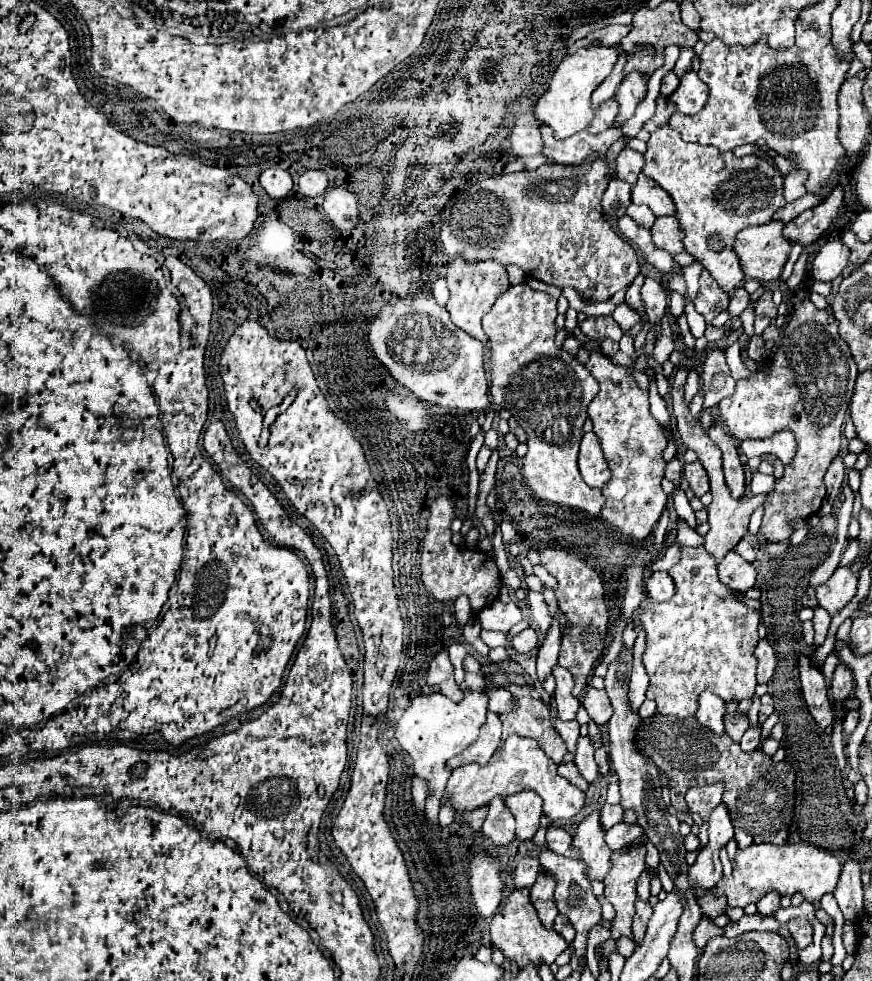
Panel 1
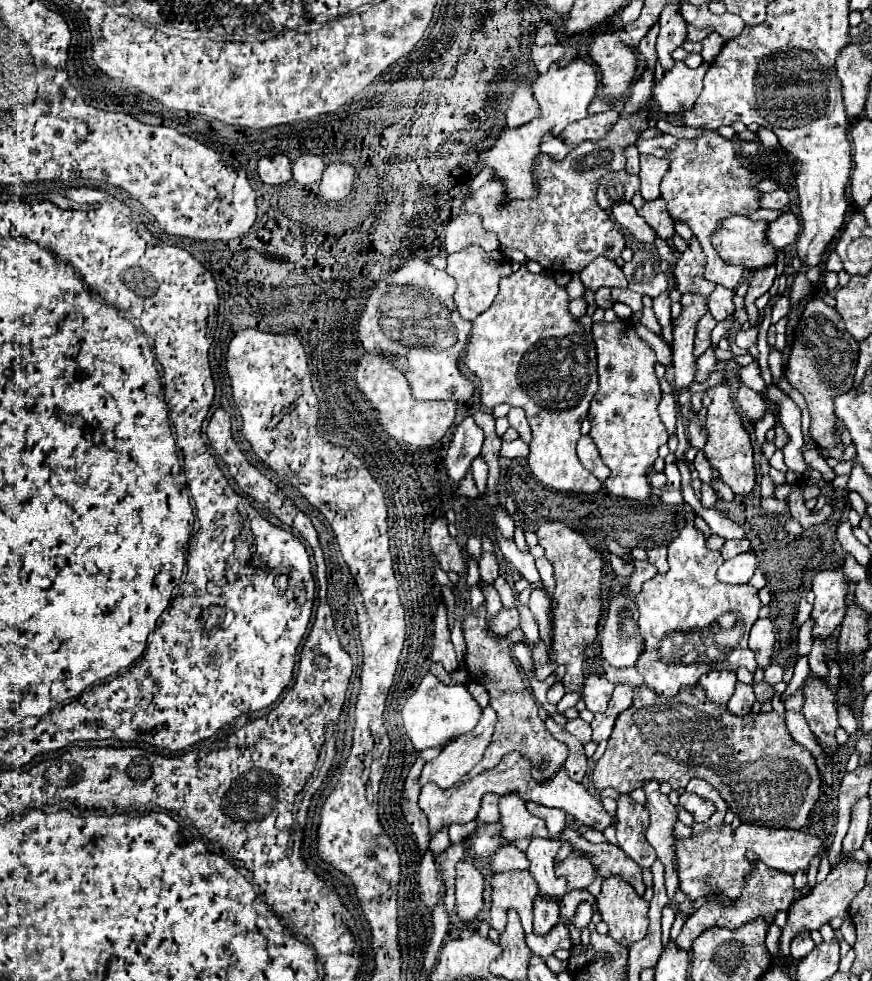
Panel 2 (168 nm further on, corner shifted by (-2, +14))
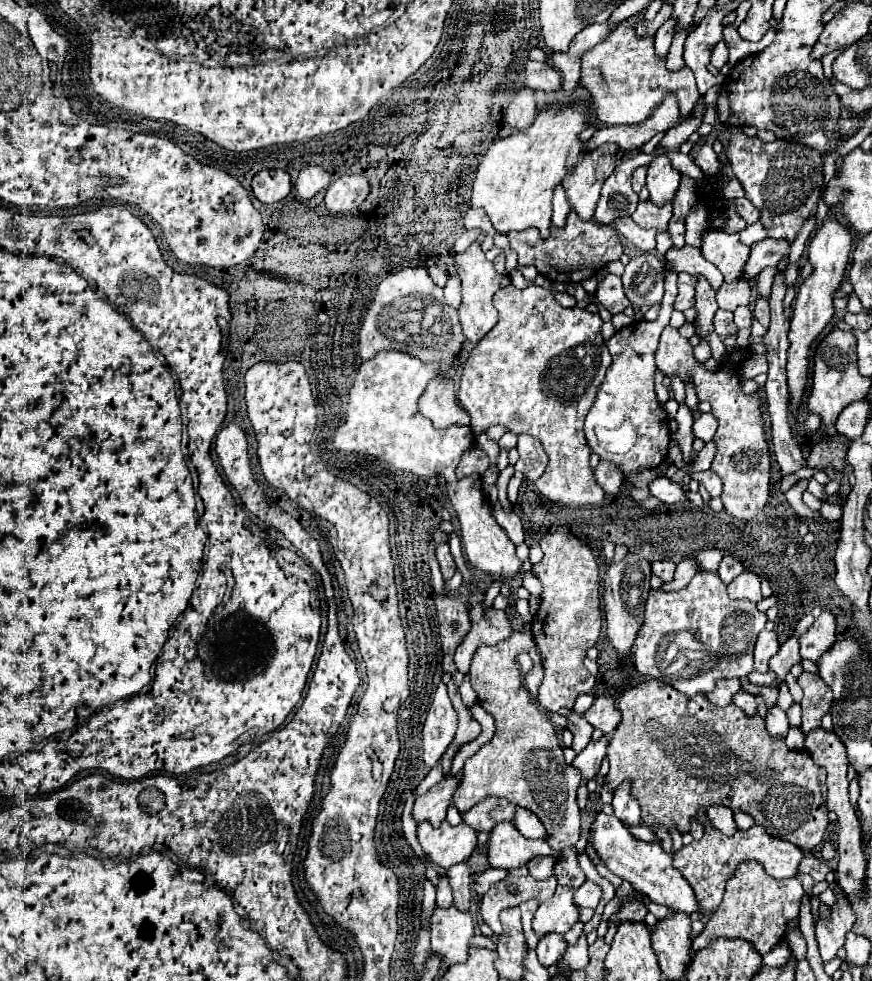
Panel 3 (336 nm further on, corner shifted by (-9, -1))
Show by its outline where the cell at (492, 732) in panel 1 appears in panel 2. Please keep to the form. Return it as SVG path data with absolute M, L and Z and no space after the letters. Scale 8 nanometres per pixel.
M487 706L479 724L471 732L467 732L467 736L459 736L459 740L447 744L447 748L443 748L443 752L435 760L429 760L425 764L419 776L419 784L423 786L427 782L433 782L441 790L447 790L457 780L461 780L483 757L496 721L495 710Z

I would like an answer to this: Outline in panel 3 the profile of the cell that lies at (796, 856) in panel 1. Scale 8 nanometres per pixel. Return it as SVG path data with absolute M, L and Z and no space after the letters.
M698 811L698 819L704 825L704 837L700 841L692 841L690 845L684 845L680 851L676 851L672 863L694 889L698 903L702 903L702 911L698 911L700 917L708 917L716 911L716 907L720 905L722 895L724 895L726 879L730 879L730 875L736 871L738 863L758 861L764 867L764 871L774 879L792 879L798 875L804 853L794 843L786 843L782 839L770 837L758 825L750 827L748 831L738 831L736 835L728 837L710 823L710 819L704 811Z

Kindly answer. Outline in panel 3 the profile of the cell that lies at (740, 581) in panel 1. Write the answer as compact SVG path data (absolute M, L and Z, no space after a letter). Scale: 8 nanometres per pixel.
M752 571L740 573L730 585L728 585L728 595L730 599L748 599L758 603L762 599L760 593L760 577Z

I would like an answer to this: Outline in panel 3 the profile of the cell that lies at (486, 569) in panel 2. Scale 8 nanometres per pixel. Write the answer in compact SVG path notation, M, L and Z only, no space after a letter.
M516 633L498 645L482 645L474 653L470 665L472 689L478 695L478 703L496 719L496 733L492 741L488 741L474 757L466 761L462 769L464 779L454 793L454 805L458 807L460 815L464 815L484 797L500 797L534 811L548 831L546 841L564 857L564 861L558 861L554 869L558 883L578 889L586 881L586 875L578 865L576 851L576 841L580 839L580 807L576 805L580 775L574 765L564 761L554 725L532 701L522 683L516 657L532 647L534 635Z

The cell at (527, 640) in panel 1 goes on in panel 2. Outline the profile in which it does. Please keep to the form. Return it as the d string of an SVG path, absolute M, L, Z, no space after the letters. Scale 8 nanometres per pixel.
M501 608L491 620L489 620L489 626L491 626L491 632L499 634L499 636L505 636L507 632L519 628L519 610L517 608Z

